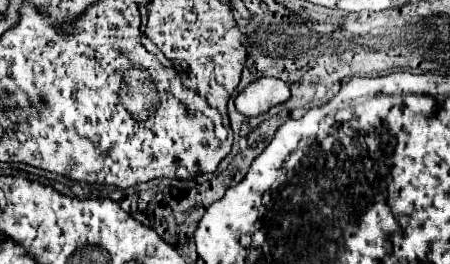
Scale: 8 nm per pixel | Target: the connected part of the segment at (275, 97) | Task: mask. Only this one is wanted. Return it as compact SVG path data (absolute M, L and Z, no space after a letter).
M260 77L252 81L238 97L236 97L236 109L242 115L256 117L266 113L270 107L284 103L290 97L290 89L284 81L274 77Z

